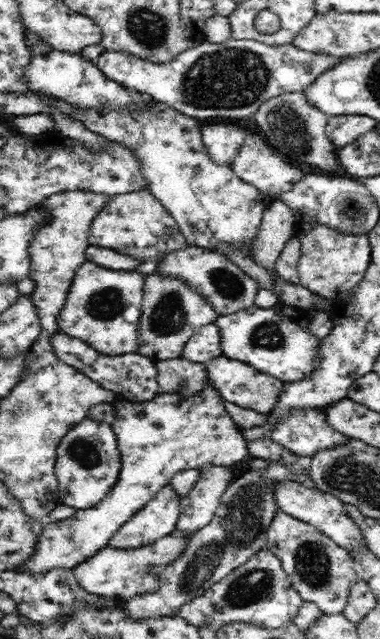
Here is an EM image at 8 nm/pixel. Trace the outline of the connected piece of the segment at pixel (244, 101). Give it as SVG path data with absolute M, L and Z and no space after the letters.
M231 36L221 43L202 39L200 44L163 62L153 62L122 50L104 49L97 65L107 78L125 88L135 87L144 95L203 122L220 118L235 121L241 116L251 116L263 101L280 92L306 89L318 74L337 61L337 58L298 49L289 41L274 45Z

